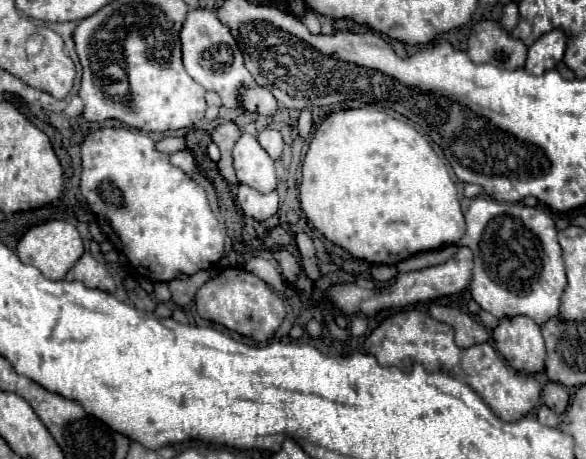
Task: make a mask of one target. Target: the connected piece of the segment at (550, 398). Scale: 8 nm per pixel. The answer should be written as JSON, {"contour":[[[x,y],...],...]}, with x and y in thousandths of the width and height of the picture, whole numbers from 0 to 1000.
{"contour":[[[935,834],[925,852],[925,869],[928,869],[928,882],[935,882],[952,904],[966,895],[969,874],[973,874],[966,843],[959,843],[956,834]]]}

